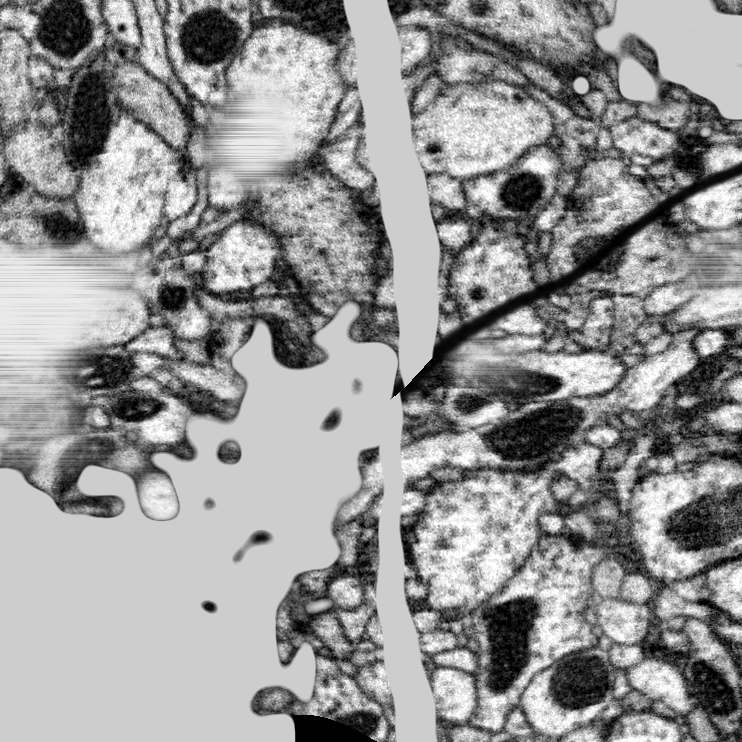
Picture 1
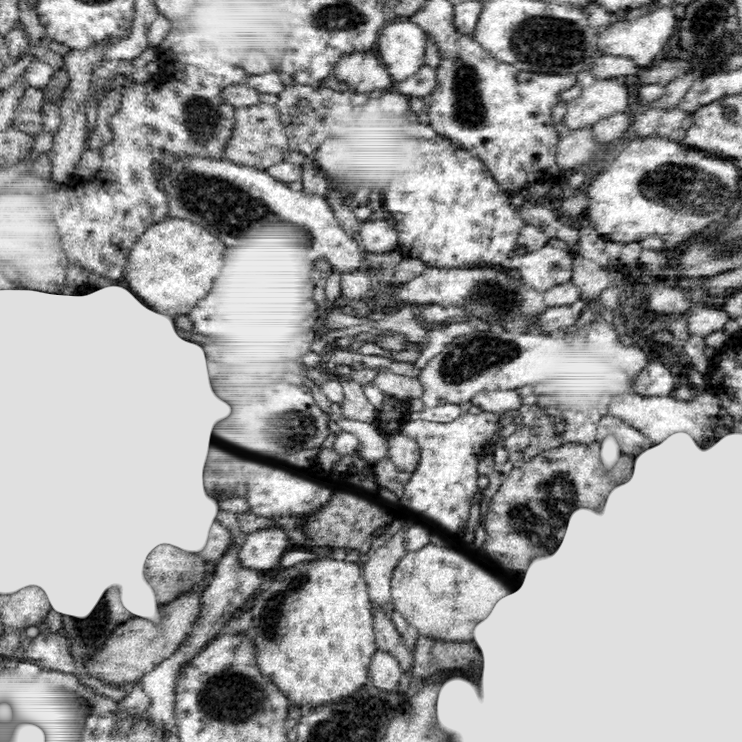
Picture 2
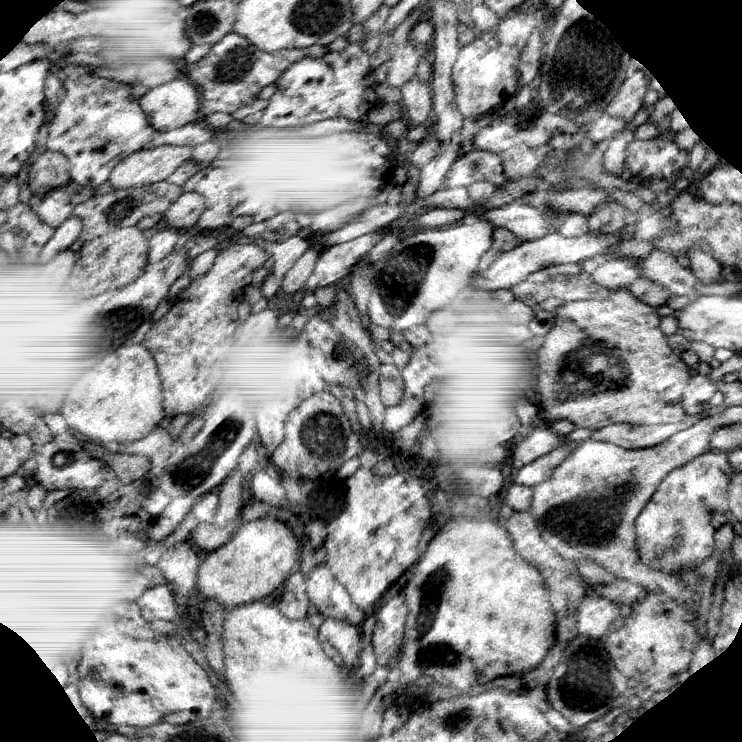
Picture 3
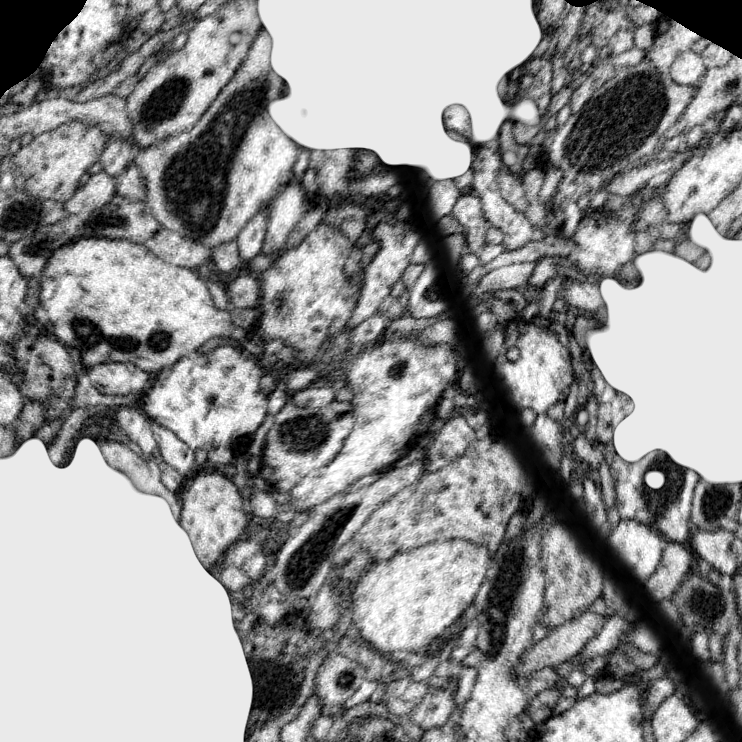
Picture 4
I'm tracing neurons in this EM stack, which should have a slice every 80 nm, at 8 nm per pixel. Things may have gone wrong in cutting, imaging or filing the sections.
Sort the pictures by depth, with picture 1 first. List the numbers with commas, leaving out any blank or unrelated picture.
1, 2, 3, 4

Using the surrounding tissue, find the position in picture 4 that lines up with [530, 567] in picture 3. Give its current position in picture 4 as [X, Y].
[151, 250]

